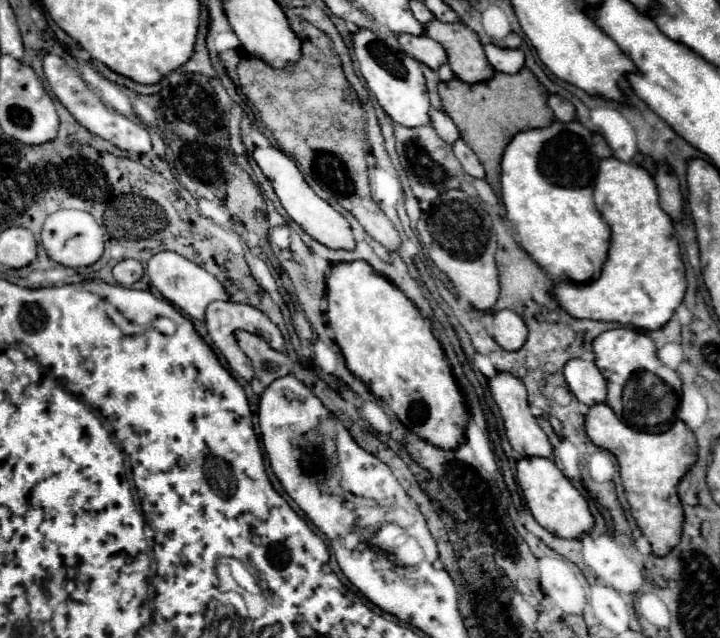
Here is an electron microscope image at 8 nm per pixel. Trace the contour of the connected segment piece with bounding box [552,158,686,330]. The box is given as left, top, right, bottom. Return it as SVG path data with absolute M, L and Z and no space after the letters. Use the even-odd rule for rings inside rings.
M606 158L598 168L594 202L612 232L602 272L596 280L586 284L566 280L554 282L552 298L556 298L558 306L572 318L620 322L642 330L658 330L682 304L686 292L686 272L674 238L672 220L658 204L656 184L640 166Z

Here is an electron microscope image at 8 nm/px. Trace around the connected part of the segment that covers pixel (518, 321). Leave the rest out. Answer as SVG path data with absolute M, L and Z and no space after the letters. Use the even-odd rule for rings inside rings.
M500 310L494 312L494 328L492 328L492 338L496 340L498 346L504 350L518 350L526 342L528 330L524 320L512 312L512 310Z

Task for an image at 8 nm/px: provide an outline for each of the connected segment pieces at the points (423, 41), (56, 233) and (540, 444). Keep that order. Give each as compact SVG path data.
M400 34L400 36L398 36L398 42L400 42L402 50L404 50L408 56L424 62L424 64L430 66L432 70L436 70L440 64L446 62L446 52L444 52L444 48L442 48L438 42L434 42L432 38L428 38L426 34L420 34L420 36Z
M58 210L50 214L42 226L42 246L48 252L48 256L70 268L80 268L80 266L90 266L94 264L102 252L104 252L104 230L102 226L94 220L92 214L82 212L82 210Z
M498 372L496 376L488 378L488 388L490 388L490 394L492 394L494 402L500 408L500 414L502 414L502 420L504 420L506 438L508 438L510 446L518 452L518 456L544 456L544 458L550 458L552 446L550 446L548 438L546 438L546 434L542 432L542 428L538 426L536 418L530 412L524 384L516 376L512 376L508 372Z

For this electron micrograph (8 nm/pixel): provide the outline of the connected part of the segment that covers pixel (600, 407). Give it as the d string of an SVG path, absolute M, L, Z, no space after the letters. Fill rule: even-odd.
M600 402L594 404L586 414L586 432L596 446L616 456L626 500L632 508L630 512L642 534L650 540L654 555L666 556L670 548L678 544L682 532L684 514L676 486L686 474L688 466L692 466L696 460L698 444L692 430L682 420L676 420L672 428L660 434L640 431L619 418L608 404Z

